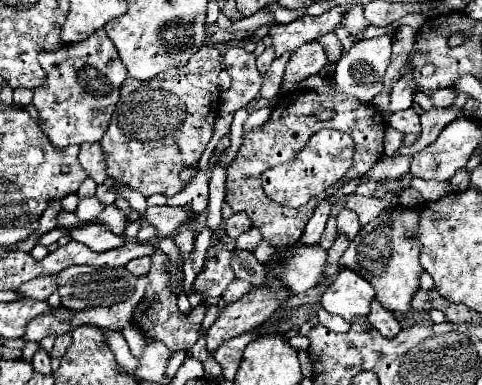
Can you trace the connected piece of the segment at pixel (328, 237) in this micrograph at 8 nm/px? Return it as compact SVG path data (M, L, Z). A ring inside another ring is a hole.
M330 217L328 219L328 223L326 223L326 229L324 229L324 233L322 233L322 239L320 239L320 247L324 247L324 249L330 249L332 247L332 243L334 243L334 239L336 239L336 219L334 217Z

